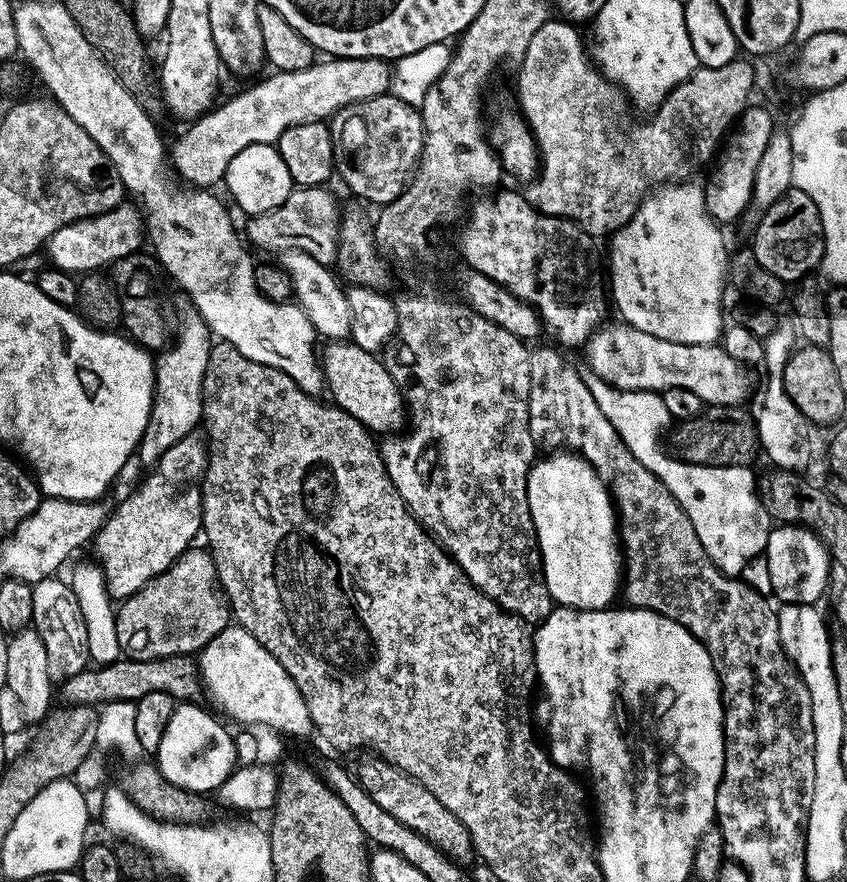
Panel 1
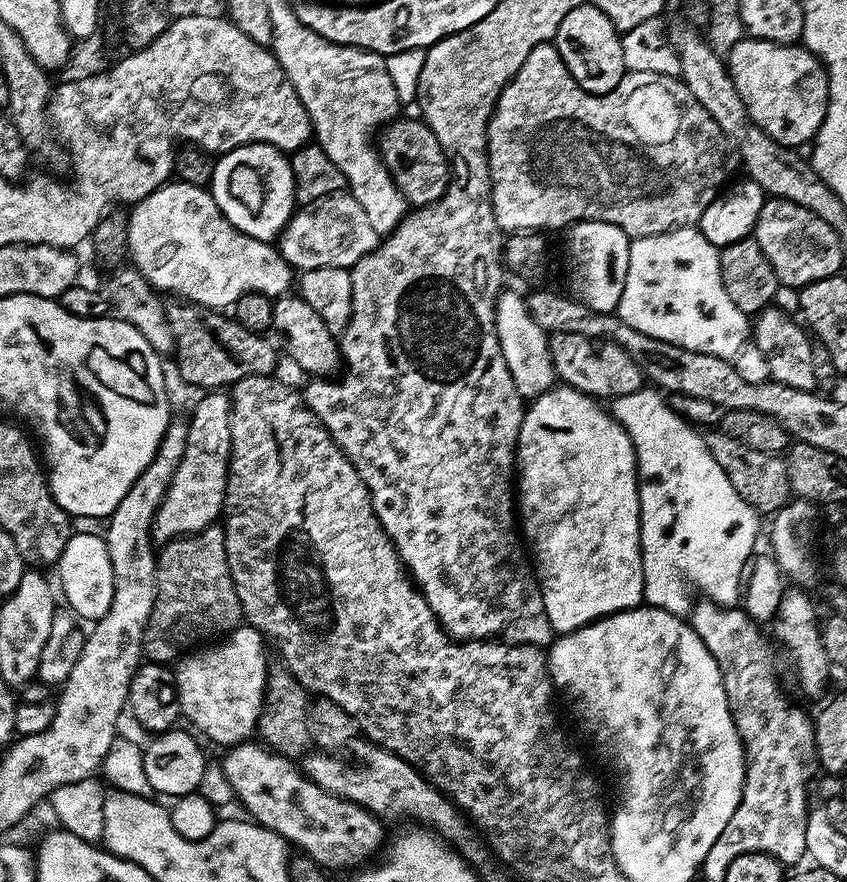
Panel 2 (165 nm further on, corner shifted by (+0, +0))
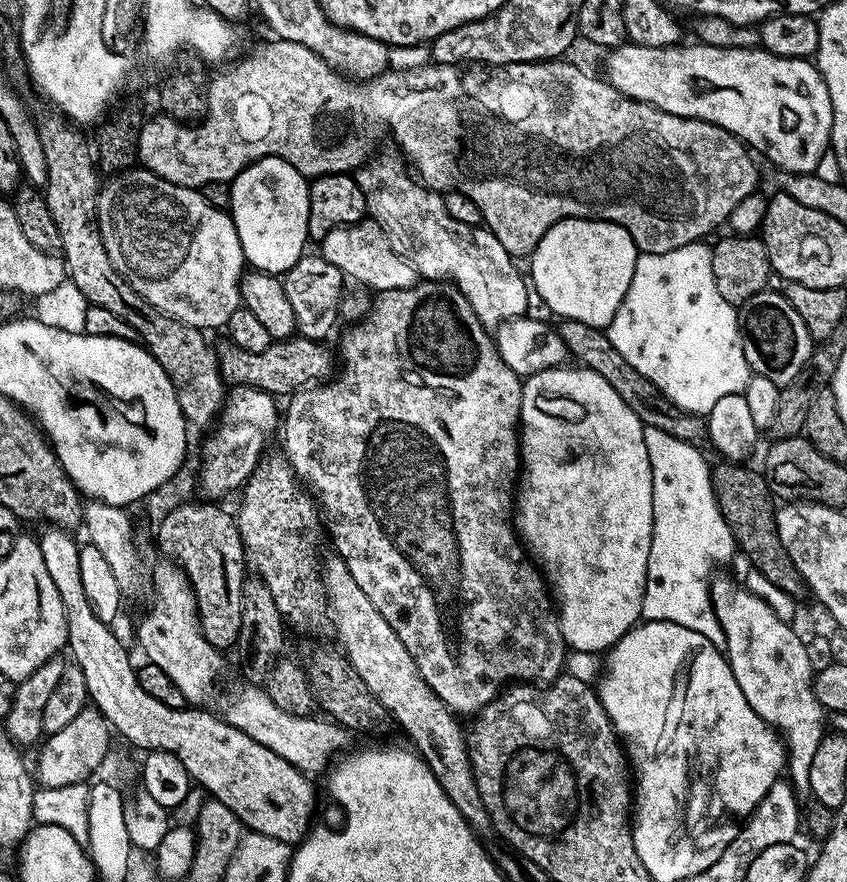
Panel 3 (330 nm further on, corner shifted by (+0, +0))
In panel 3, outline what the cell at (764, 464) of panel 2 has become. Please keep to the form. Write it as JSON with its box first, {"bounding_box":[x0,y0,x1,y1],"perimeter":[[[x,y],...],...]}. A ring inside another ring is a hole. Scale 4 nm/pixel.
{"bounding_box":[558,319,706,442],"perimeter":[[[561,319],[558,331],[562,342],[566,342],[571,359],[577,365],[594,370],[594,374],[602,374],[602,378],[606,378],[606,382],[610,382],[610,386],[618,390],[622,402],[626,402],[626,406],[630,406],[630,410],[634,410],[634,414],[640,416],[645,426],[666,430],[666,434],[689,442],[695,441],[697,439],[695,436],[703,437],[705,435],[706,428],[701,417],[681,412],[665,396],[660,395],[650,381],[642,378],[642,374],[638,374],[638,370],[634,370],[634,366],[630,366],[630,362],[626,362],[626,358],[622,358],[618,350],[614,350],[614,342],[610,342],[605,329],[586,326],[586,322]]]}

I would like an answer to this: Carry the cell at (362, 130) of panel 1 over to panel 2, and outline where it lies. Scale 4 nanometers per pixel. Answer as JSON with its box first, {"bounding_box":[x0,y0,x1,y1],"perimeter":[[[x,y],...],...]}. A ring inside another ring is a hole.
{"bounding_box":[378,118,450,209],"perimeter":[[[397,118],[393,120],[383,129],[378,140],[378,147],[380,157],[390,170],[398,190],[404,195],[404,200],[413,209],[418,209],[438,202],[438,198],[442,198],[450,179],[450,173],[448,159],[442,146],[438,146],[438,138],[434,138],[434,134],[428,129],[423,119],[415,119]]]}

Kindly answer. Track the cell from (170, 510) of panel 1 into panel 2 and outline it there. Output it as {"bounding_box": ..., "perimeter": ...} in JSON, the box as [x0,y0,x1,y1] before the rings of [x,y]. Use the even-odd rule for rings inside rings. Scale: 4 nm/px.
{"bounding_box":[152,390,232,546],"perimeter":[[[208,390],[196,404],[196,413],[188,420],[188,445],[178,470],[152,520],[152,539],[163,546],[179,536],[192,536],[221,519],[224,491],[228,481],[228,459],[232,457],[230,414],[232,401],[223,391]]]}

